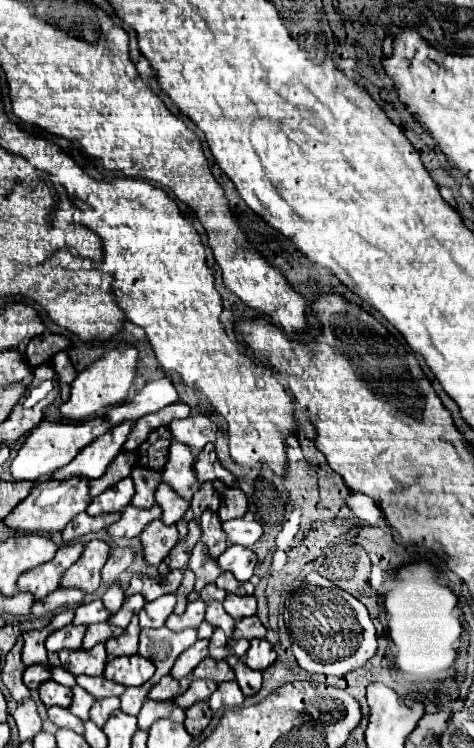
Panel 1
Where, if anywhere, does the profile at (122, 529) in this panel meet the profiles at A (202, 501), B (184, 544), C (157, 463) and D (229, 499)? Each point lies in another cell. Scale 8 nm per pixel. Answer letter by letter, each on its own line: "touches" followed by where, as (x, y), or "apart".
A: apart
B: apart
C: apart
D: apart

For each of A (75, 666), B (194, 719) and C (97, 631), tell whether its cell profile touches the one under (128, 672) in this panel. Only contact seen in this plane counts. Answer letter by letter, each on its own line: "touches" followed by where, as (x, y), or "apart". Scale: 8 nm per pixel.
A: touches (104, 666)
B: apart
C: apart

